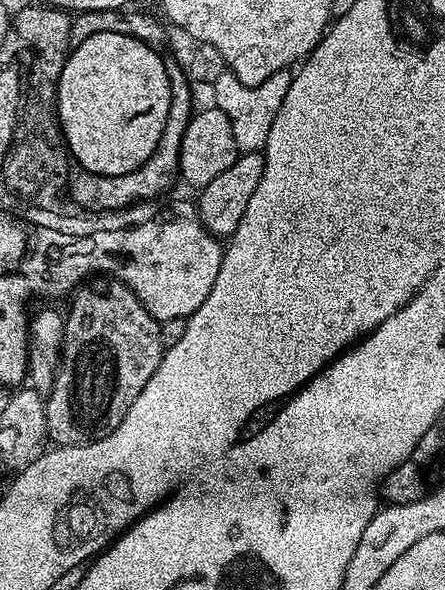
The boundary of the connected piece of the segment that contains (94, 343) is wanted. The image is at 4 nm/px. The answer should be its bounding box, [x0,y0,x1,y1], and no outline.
[44,279,166,447]

